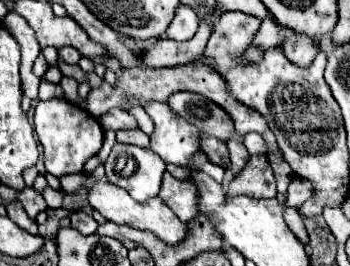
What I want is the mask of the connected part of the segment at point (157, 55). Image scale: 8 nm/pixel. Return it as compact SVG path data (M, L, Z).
M201 21L195 37L191 37L185 43L169 43L169 39L159 39L153 47L143 51L143 61L147 67L177 67L191 63L197 55L205 51L209 35L209 23Z

